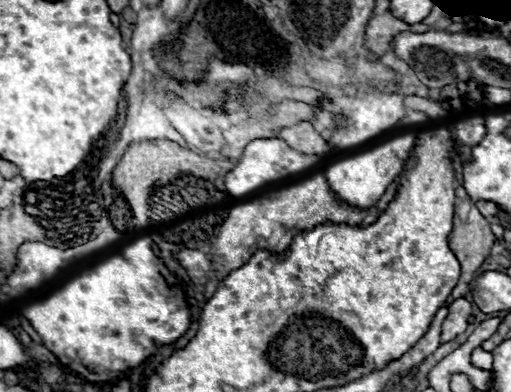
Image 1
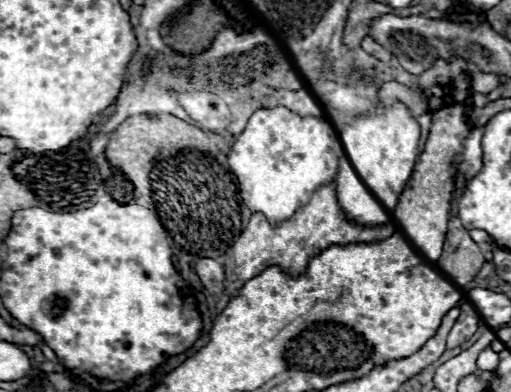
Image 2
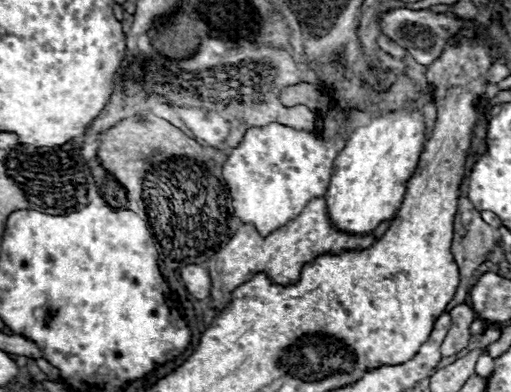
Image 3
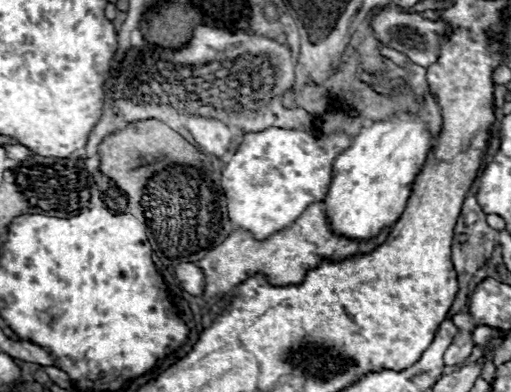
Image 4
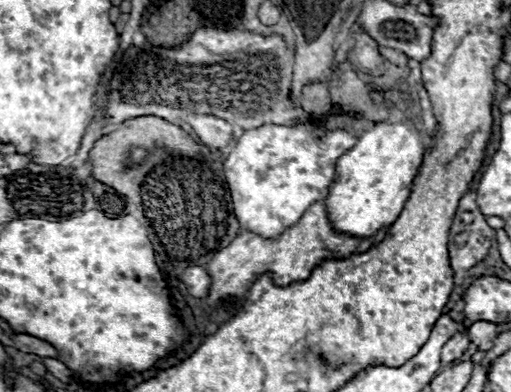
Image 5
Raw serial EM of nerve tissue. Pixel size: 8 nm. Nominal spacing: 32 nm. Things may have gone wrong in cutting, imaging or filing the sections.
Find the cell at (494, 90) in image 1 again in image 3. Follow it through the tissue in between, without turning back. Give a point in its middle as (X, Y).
(499, 72)

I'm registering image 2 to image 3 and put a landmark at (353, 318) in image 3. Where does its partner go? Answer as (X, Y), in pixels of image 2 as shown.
(361, 312)

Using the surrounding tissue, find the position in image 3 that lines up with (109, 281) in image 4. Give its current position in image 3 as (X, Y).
(108, 282)

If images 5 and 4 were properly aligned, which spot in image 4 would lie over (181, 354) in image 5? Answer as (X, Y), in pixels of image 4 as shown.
(179, 351)

